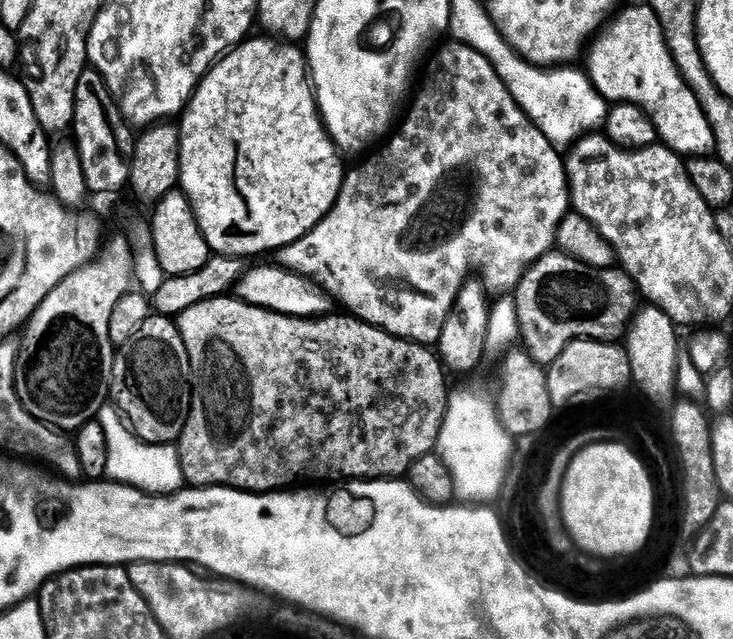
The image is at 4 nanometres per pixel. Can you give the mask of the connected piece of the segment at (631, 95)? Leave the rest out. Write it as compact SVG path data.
M647 6L628 8L618 16L595 37L592 53L591 48L587 53L586 72L592 84L609 102L637 104L652 119L657 137L681 157L709 155L717 147L710 122L682 78L654 10Z

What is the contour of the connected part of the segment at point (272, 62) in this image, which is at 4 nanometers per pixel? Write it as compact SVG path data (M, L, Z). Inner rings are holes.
M249 38L242 44L224 53L202 77L193 92L187 108L184 109L178 120L180 129L180 182L188 201L192 203L192 213L196 216L198 226L206 238L209 249L221 256L235 256L237 258L249 258L248 256L260 256L263 252L275 253L277 250L292 244L298 238L302 238L312 229L317 222L324 219L324 215L334 206L338 198L340 188L344 184L346 164L343 164L341 153L328 135L324 121L318 111L313 85L310 83L310 73L306 63L306 56L300 52L295 43L281 42L276 38L264 38L268 40L255 40Z

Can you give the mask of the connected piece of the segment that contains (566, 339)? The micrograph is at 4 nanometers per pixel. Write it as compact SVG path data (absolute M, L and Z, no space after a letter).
M553 250L524 273L514 289L519 339L529 357L540 366L555 362L575 340L620 342L638 311L638 289L619 267L591 268Z

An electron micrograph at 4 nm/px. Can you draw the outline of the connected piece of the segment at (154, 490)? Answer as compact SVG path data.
M101 407L98 419L106 434L107 479L109 481L117 484L129 484L131 488L139 488L141 492L149 494L171 494L181 491L185 487L186 481L180 465L180 453L173 445L148 444L146 441L138 439L115 407Z

